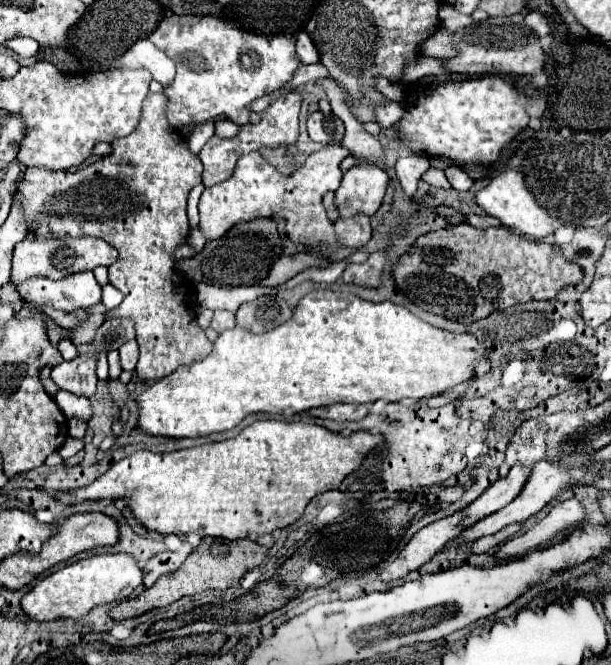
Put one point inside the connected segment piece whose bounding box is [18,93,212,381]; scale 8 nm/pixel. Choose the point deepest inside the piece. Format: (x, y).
(140, 208)

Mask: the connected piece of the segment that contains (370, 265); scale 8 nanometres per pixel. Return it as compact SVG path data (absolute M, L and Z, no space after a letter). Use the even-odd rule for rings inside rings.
M378 253L378 255L370 255L370 259L364 265L348 265L344 269L342 275L342 283L350 283L350 285L360 285L360 287L380 287L382 279L382 271L386 265L386 253Z

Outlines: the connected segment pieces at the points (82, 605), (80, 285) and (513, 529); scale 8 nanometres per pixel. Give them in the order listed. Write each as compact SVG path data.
M130 553L92 555L74 561L38 581L32 591L22 597L22 611L34 621L52 621L60 617L80 619L96 605L124 601L142 583L142 579L144 571Z
M92 271L76 273L60 281L52 281L48 277L32 277L16 285L16 289L36 307L50 305L66 313L100 303L100 285L96 283Z
M512 523L512 525L508 525L506 529L502 529L502 531L498 531L496 535L488 535L488 537L480 537L480 539L476 539L474 543L472 543L472 551L474 553L488 553L490 549L494 549L494 547L498 547L500 543L504 543L506 539L510 539L512 535L516 535L518 531L520 531L520 523Z

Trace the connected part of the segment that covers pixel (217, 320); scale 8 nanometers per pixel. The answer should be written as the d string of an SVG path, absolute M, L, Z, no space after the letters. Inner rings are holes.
M214 311L214 319L212 319L210 327L212 327L214 331L218 331L218 333L222 333L222 331L226 331L226 329L236 327L234 313L230 313L230 311Z

